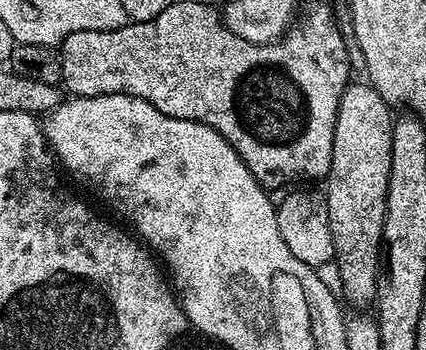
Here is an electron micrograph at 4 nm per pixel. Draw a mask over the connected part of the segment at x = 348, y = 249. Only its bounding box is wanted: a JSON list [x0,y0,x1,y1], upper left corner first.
[325,81,393,308]

